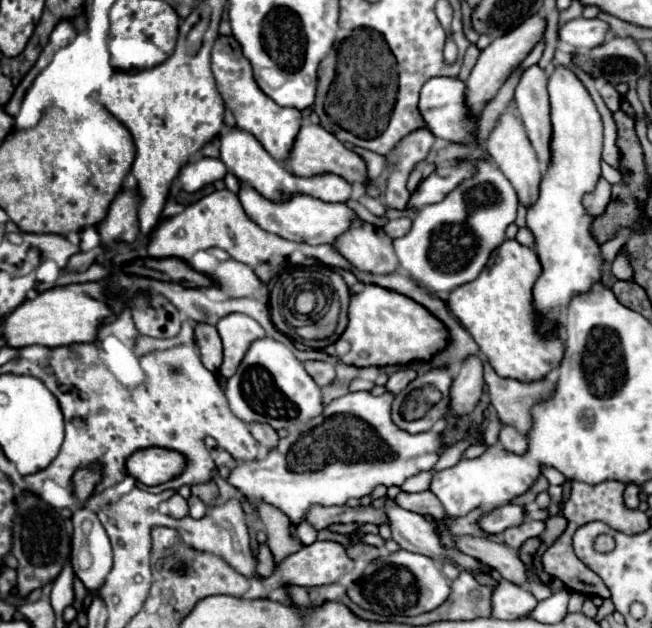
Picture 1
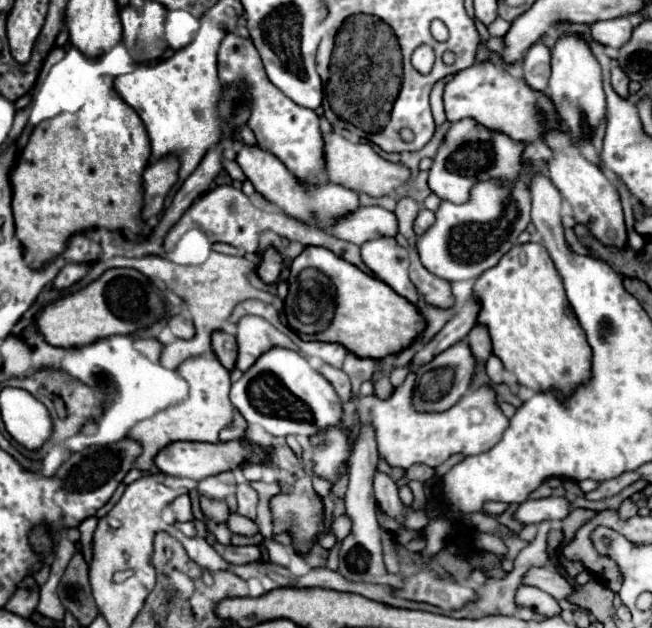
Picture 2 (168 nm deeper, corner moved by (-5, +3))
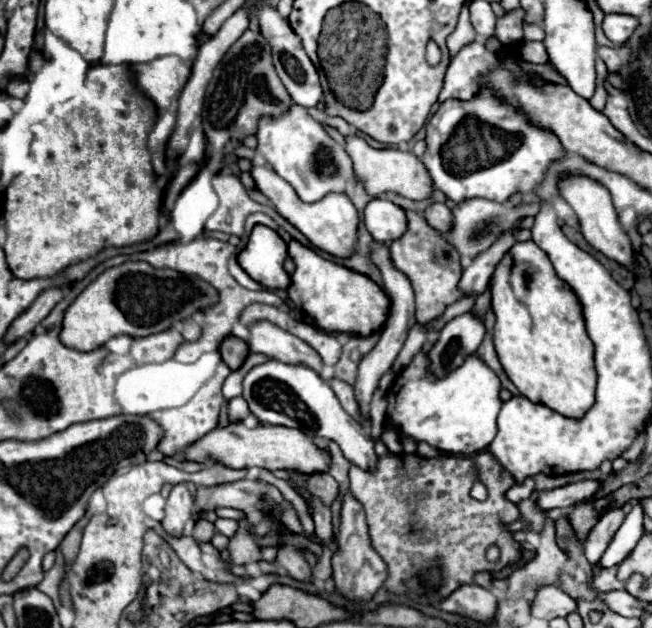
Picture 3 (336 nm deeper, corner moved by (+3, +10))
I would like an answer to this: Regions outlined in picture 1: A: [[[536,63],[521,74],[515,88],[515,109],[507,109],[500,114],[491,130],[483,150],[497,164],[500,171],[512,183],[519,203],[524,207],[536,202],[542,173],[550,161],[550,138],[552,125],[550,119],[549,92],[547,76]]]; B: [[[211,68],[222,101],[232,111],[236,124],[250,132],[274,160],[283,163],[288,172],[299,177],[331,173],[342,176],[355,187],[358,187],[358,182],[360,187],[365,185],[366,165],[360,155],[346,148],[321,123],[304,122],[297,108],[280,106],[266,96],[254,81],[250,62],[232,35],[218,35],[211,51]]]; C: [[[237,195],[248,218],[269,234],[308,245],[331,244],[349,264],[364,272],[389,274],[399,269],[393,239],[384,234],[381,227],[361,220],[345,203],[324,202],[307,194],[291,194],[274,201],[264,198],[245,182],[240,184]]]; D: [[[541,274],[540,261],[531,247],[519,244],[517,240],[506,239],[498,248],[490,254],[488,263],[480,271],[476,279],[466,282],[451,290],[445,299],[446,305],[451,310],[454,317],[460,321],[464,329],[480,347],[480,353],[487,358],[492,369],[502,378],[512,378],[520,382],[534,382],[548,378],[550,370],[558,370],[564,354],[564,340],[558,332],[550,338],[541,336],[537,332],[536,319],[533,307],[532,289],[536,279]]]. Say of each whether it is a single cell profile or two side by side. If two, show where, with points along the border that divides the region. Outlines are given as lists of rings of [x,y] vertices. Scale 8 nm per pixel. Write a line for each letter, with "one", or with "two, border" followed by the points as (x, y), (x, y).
A: two, border (515, 109), (523, 124), (528, 140), (535, 151), (539, 166), (543, 170)
B: two, border (304, 122), (299, 127), (283, 162)
C: two, border (357, 217), (344, 230), (330, 243)
D: one

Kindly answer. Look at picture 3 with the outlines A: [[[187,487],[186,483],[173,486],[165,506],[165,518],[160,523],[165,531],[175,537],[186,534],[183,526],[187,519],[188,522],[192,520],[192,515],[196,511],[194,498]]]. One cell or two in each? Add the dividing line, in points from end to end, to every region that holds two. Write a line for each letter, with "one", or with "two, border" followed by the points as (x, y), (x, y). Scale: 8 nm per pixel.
A: one

